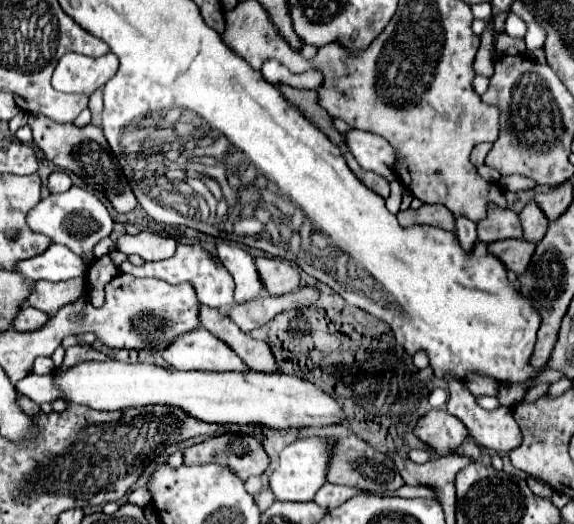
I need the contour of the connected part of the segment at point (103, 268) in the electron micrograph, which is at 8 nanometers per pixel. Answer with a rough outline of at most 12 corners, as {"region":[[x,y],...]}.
{"region":[[109,255],[93,261],[89,297],[95,307],[105,301],[103,287],[117,275]]}

